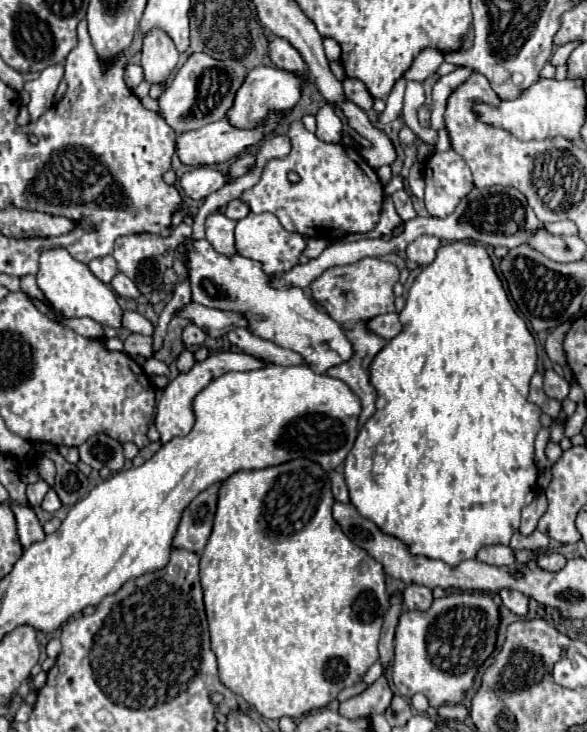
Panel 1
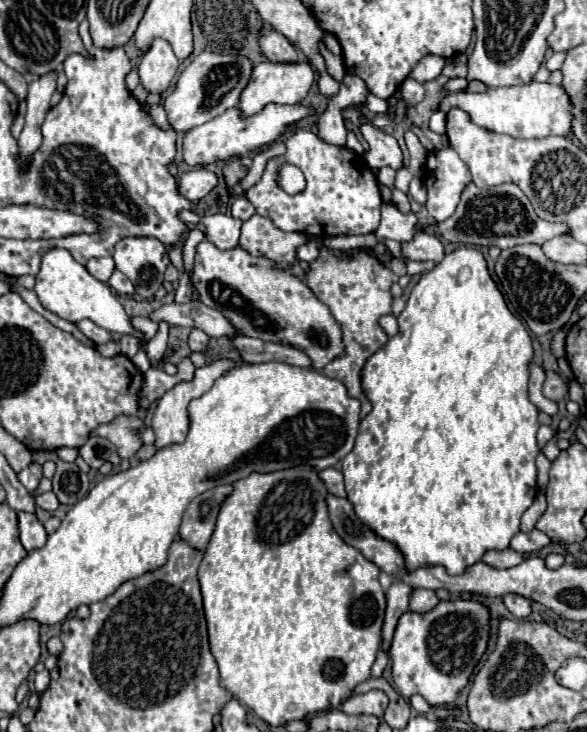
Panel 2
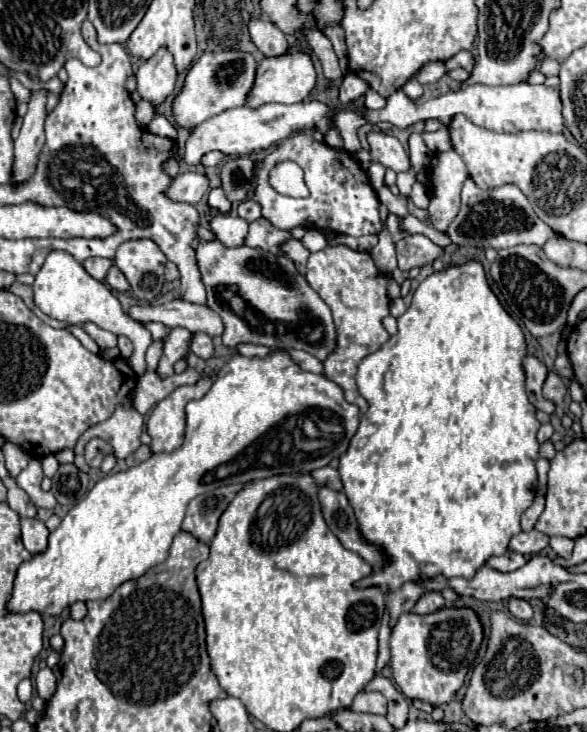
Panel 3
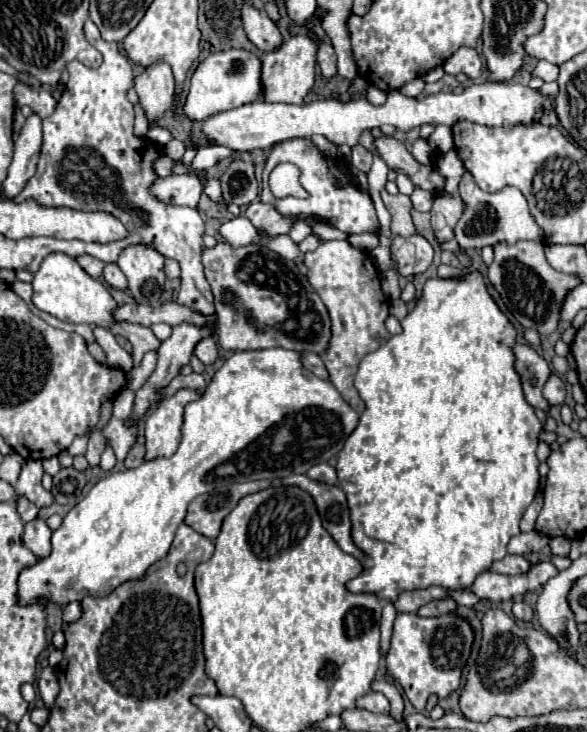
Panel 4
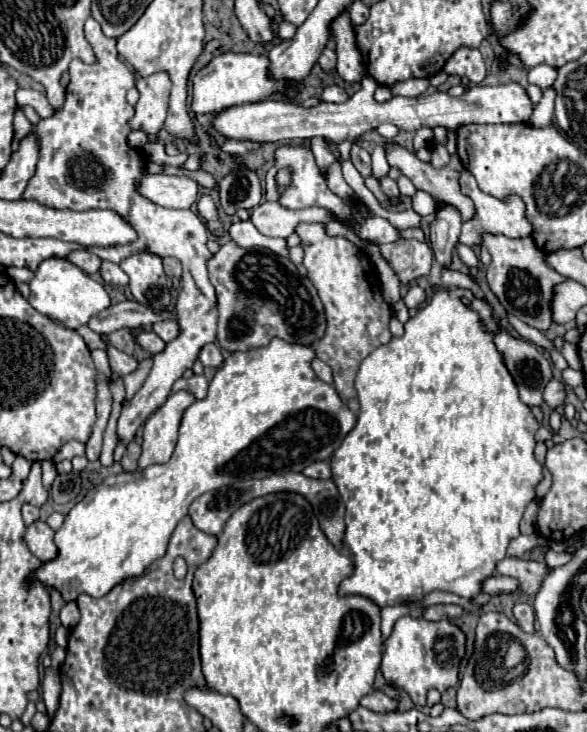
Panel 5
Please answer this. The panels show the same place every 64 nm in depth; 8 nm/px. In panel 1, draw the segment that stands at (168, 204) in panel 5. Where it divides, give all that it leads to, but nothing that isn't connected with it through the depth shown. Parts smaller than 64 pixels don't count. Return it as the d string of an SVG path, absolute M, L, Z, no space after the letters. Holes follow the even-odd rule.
M208 166L192 168L180 178L180 186L184 194L192 200L204 200L208 194L222 188L226 182L230 182L228 174L220 174L218 170L212 170Z

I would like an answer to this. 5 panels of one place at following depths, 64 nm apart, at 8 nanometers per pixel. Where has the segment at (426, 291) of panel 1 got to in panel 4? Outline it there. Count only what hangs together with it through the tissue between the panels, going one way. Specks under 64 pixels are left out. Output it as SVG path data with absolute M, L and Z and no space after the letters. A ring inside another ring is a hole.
M472 272L462 280L428 280L424 284L424 292L416 302L414 310L402 320L402 334L392 336L384 346L370 352L358 366L354 386L360 390L360 398L364 400L364 412L360 414L360 422L356 430L344 442L344 448L336 456L336 474L338 486L344 490L350 520L352 520L352 542L362 550L366 560L362 562L362 574L348 580L346 588L350 592L368 592L378 596L378 600L396 602L396 598L406 590L422 590L430 586L440 586L446 590L468 590L476 576L490 570L494 560L502 560L506 556L508 540L520 534L520 518L528 504L534 500L540 474L538 474L538 432L542 430L542 422L536 418L534 408L524 400L520 378L514 370L514 354L512 344L516 342L516 330L508 322L508 318L498 310L496 302L490 298L482 276Z

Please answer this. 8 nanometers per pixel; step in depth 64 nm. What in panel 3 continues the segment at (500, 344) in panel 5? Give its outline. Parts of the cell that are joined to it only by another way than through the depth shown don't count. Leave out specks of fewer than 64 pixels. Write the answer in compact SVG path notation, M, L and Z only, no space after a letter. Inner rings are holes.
M526 354L524 360L522 360L522 368L524 368L524 374L526 374L526 394L532 402L532 406L546 412L546 414L552 414L554 404L542 396L542 384L544 384L546 374L548 374L544 362L540 362L536 356Z

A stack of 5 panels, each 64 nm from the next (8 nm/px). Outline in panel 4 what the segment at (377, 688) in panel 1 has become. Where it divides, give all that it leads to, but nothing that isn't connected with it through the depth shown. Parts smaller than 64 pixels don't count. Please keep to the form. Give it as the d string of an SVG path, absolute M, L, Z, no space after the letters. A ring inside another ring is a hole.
M368 692L366 696L358 698L356 706L370 710L370 712L380 712L380 714L390 712L390 702L386 700L386 696L382 692Z

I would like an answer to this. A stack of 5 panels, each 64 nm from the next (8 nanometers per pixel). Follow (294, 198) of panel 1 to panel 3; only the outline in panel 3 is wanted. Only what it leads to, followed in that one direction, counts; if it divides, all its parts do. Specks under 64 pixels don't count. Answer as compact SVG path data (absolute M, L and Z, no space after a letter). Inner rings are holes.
M300 132L290 136L288 140L280 142L262 162L262 170L258 174L258 184L254 190L254 200L262 206L264 218L270 220L274 228L292 230L294 226L306 226L324 232L348 234L348 236L364 236L364 234L378 234L380 232L380 218L378 218L378 198L368 184L366 172L358 166L358 162L346 150L334 150L322 142L316 142L312 134ZM292 160L304 168L304 182L310 190L308 198L290 198L280 196L268 184L268 172L278 162Z

